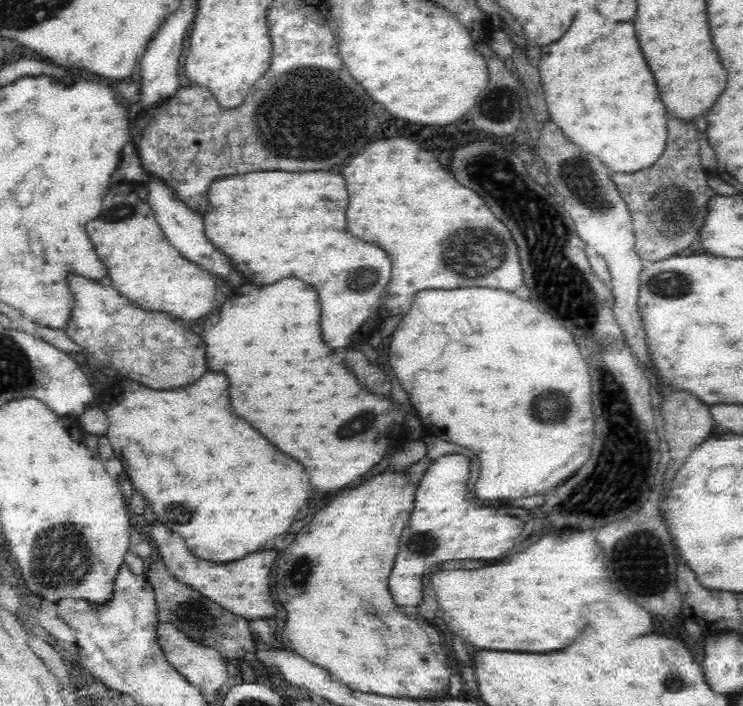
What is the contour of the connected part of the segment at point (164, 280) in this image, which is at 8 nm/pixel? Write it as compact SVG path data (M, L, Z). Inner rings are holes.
M125 181L124 184L114 184L114 188L106 194L103 202L101 215L88 221L85 229L90 240L94 243L98 258L106 264L106 272L110 276L110 282L114 284L114 288L122 296L126 296L130 302L138 304L142 310L166 312L166 314L172 314L180 320L196 320L196 318L202 318L204 314L212 312L212 308L216 308L216 296L214 296L216 286L214 286L214 280L212 280L210 272L202 270L198 264L186 260L166 240L162 227L156 222L152 207L148 202L144 203L140 200L134 185L128 181Z

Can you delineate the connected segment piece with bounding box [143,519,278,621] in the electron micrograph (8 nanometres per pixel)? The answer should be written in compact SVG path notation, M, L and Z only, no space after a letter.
M158 519L152 520L143 530L154 544L155 554L166 563L167 570L177 582L202 593L216 604L248 621L268 618L270 614L274 614L274 602L270 598L270 570L278 556L274 550L254 552L250 556L244 556L242 560L230 561L228 564L214 563L194 556L182 536L170 531Z

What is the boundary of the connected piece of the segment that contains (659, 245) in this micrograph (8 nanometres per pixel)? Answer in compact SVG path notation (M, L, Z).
M670 118L668 130L668 142L658 162L633 173L611 173L612 181L630 209L636 235L635 249L645 264L675 254L691 254L686 248L698 244L707 204L716 195L706 184L708 173L699 163L700 146L694 124Z

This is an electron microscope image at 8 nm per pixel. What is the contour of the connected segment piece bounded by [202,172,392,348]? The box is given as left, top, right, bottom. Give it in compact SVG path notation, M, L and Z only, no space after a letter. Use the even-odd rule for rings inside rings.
M248 172L242 176L222 176L210 183L210 208L204 217L206 236L222 250L236 270L254 284L274 284L282 278L302 278L320 294L322 304L322 336L332 348L346 346L360 330L364 320L378 314L381 292L391 278L392 264L388 256L374 244L366 244L346 228L348 192L340 174L332 172Z

